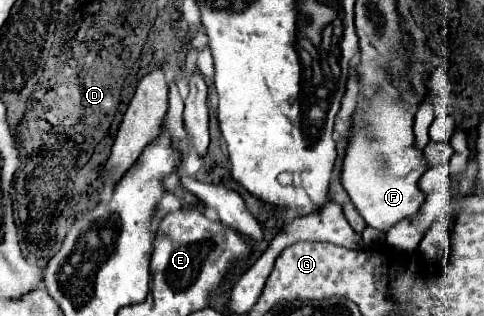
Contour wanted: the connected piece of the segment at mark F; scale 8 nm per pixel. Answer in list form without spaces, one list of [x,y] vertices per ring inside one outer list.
[[[376,90],[372,98],[362,98],[356,106],[352,116],[354,128],[342,158],[340,182],[370,228],[388,232],[400,220],[416,218],[426,202],[426,194],[418,182],[428,170],[428,162],[424,162],[424,154],[416,146],[412,124],[414,114],[388,90]]]

